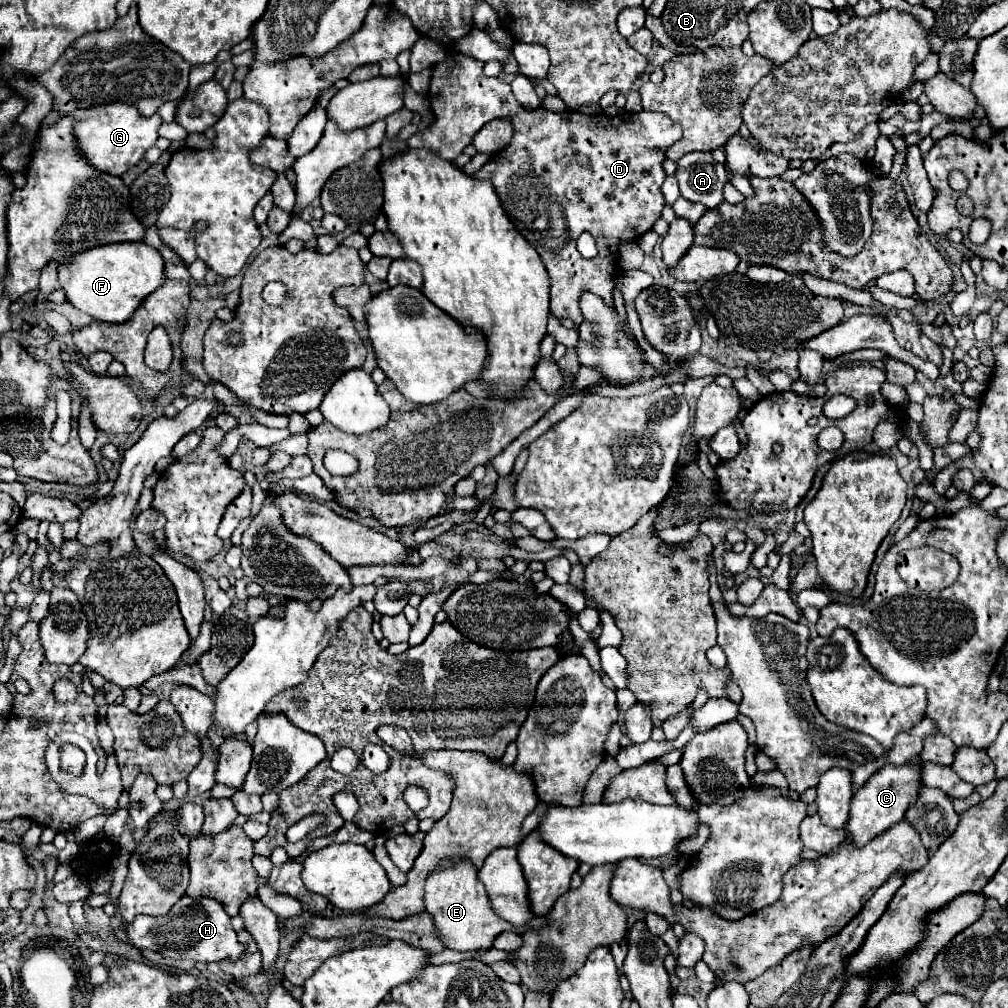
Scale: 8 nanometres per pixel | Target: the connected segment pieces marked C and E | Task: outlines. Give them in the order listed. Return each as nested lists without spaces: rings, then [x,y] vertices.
[[[905,764],[905,766],[883,766],[869,782],[859,788],[851,802],[849,820],[845,824],[847,840],[855,844],[857,848],[865,846],[869,840],[873,840],[877,834],[889,830],[893,824],[901,822],[905,816],[905,810],[909,808],[909,802],[913,802],[919,786],[919,766]]]
[[[443,860],[429,876],[425,884],[425,908],[433,916],[443,942],[451,950],[467,952],[491,948],[493,938],[505,930],[513,930],[511,922],[499,918],[487,898],[485,886],[477,882],[477,868],[473,862]]]

